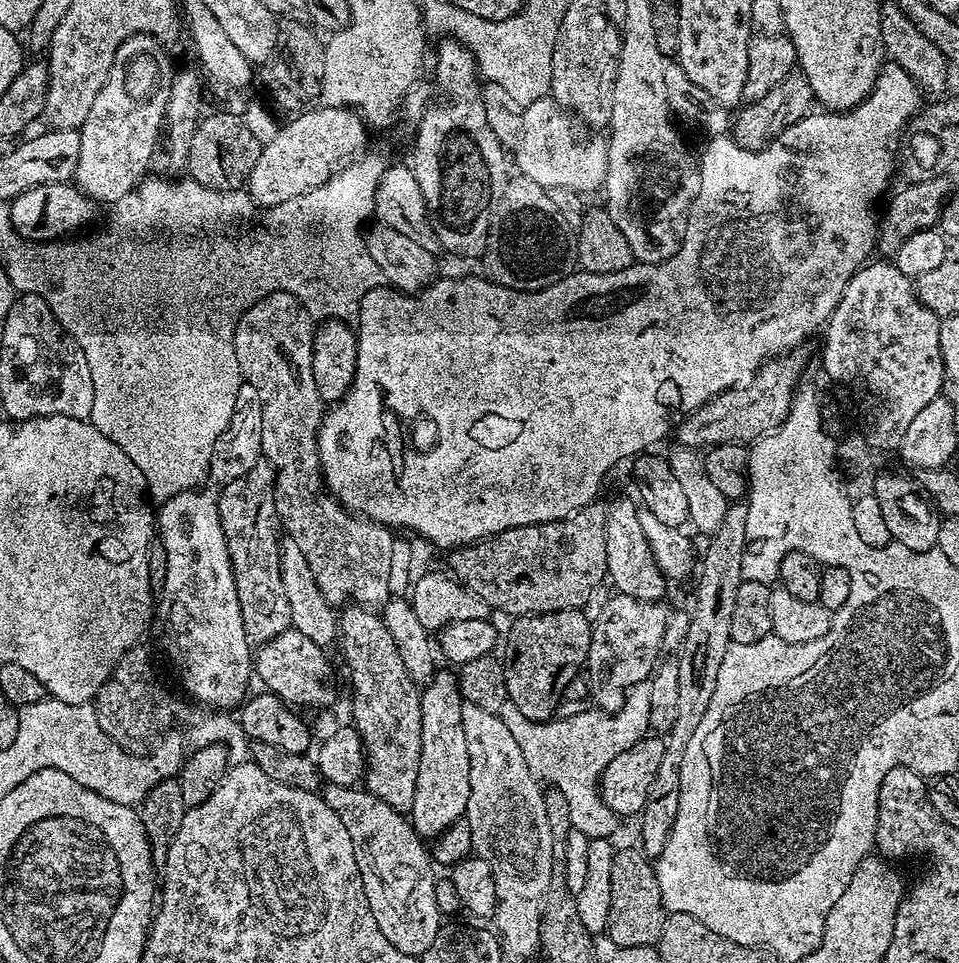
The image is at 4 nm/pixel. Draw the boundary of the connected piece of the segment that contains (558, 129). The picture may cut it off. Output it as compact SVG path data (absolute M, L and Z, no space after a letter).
M551 98L540 99L524 108L524 125L520 142L514 149L519 175L538 182L538 186L555 190L565 188L568 192L592 192L603 189L608 169L608 142L603 135L589 130L576 119L571 111L565 110Z

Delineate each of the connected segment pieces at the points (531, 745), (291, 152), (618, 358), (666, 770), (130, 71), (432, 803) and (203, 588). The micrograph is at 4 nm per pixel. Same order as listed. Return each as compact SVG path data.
M637 686L628 692L627 702L611 716L590 708L588 712L578 712L562 720L532 720L508 701L499 707L497 716L518 744L532 776L544 782L548 780L565 799L570 810L570 826L594 840L611 839L620 823L616 812L601 802L600 775L623 750L645 737L649 729L649 708L648 686Z
M317 106L294 117L289 124L281 123L274 138L262 144L261 154L246 181L252 203L273 208L322 186L341 165L365 151L364 131L363 119L350 108Z
M888 62L881 67L878 78L872 87L871 94L866 97L861 104L854 106L849 112L820 110L817 111L817 116L815 116L815 114L804 116L794 126L782 130L782 134L778 134L778 138L774 138L774 142L770 142L762 150L758 150L757 152L746 150L742 146L735 144L727 135L711 137L711 139L707 141L708 145L705 146L704 153L699 153L698 156L700 185L698 186L698 194L692 200L692 206L686 213L688 225L682 228L682 239L679 241L676 253L661 264L633 263L631 268L627 268L621 272L615 272L614 274L594 274L593 272L580 270L575 274L565 276L563 280L558 281L556 284L551 284L549 288L543 288L537 292L515 292L514 290L503 288L494 282L485 280L479 275L476 275L477 277L464 276L461 280L440 280L441 278L436 278L433 279L428 287L421 288L420 291L415 294L398 292L388 286L377 286L370 289L366 295L360 299L360 310L358 313L360 328L358 327L358 335L356 337L356 377L352 382L352 388L345 394L343 400L339 401L335 406L329 407L327 411L323 413L322 423L316 433L316 446L318 448L318 454L320 455L323 487L339 500L342 507L348 509L349 512L355 512L356 515L363 516L366 520L373 520L376 524L383 524L384 527L393 530L409 528L409 533L418 535L424 540L429 540L437 549L444 548L444 550L451 550L460 548L466 544L473 544L476 541L486 539L487 536L498 534L502 530L510 530L511 528L526 526L527 524L545 524L551 520L561 520L570 514L574 514L579 508L584 508L587 504L593 503L593 501L599 497L596 495L600 492L600 483L603 482L604 475L606 475L619 460L628 462L641 454L647 453L649 449L651 449L648 448L651 444L658 443L668 431L669 435L684 417L690 415L694 410L701 408L706 401L713 400L718 394L722 394L726 390L730 390L731 388L751 380L769 357L778 356L790 352L794 348L801 347L801 345L805 343L804 339L806 339L816 327L817 331L821 326L828 323L828 315L838 306L838 302L842 298L842 294L846 290L850 278L856 272L857 268L861 267L861 265L869 259L868 254L871 252L872 248L874 250L874 247L877 245L878 212L875 212L876 199L887 190L888 179L891 178L892 172L894 176L894 145L897 143L896 135L898 135L899 132L901 135L901 133L905 131L908 121L916 115L921 104L922 93L920 89L917 88L915 82L908 77L906 70L902 70L897 64Z
M729 503L726 518L722 518L722 526L718 526L718 530L714 530L707 537L708 545L704 548L704 557L701 560L699 557L698 560L698 575L695 577L696 605L692 608L692 616L687 617L684 640L679 643L678 655L675 657L678 664L676 718L666 733L661 765L658 766L658 773L655 774L648 791L648 800L639 817L642 840L640 846L650 858L660 856L676 821L678 802L681 800L681 768L686 747L705 717L706 708L717 685L722 658L730 643L730 618L734 618L734 598L738 598L738 586L743 580L742 554L746 542L747 517L747 503Z
M139 35L126 38L122 42L122 46L118 46L115 52L111 53L106 78L102 82L102 86L90 106L90 114L86 114L84 125L78 129L80 141L78 142L78 160L76 162L74 184L80 189L80 193L83 194L83 196L89 196L91 200L96 201L97 205L104 206L105 204L105 206L111 206L118 203L123 196L130 194L133 188L149 175L152 156L157 150L158 141L162 136L162 125L165 123L165 105L160 102L156 104L156 99L160 96L160 100L162 96L162 86L160 90L160 48L162 48L161 43L153 39L152 36Z
M437 671L420 694L422 708L422 748L418 762L418 782L410 821L423 838L437 838L464 816L470 798L470 754L466 754L466 730L462 730L462 706L457 673Z
M189 490L174 494L159 505L154 516L158 542L166 554L166 578L154 608L154 624L160 627L160 644L176 663L180 680L189 694L208 708L237 709L249 695L248 683L254 680L254 648L242 626L242 612L234 586L232 563L217 516L216 496L213 493Z

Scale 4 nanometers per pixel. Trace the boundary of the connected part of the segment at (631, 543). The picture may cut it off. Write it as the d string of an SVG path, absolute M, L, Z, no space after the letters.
M618 498L609 503L606 530L604 531L604 561L607 564L607 579L613 582L617 593L636 598L638 601L658 602L664 598L667 577L661 574L660 567L654 561L653 552L649 550L649 542L642 533L638 522L637 503L626 498Z

